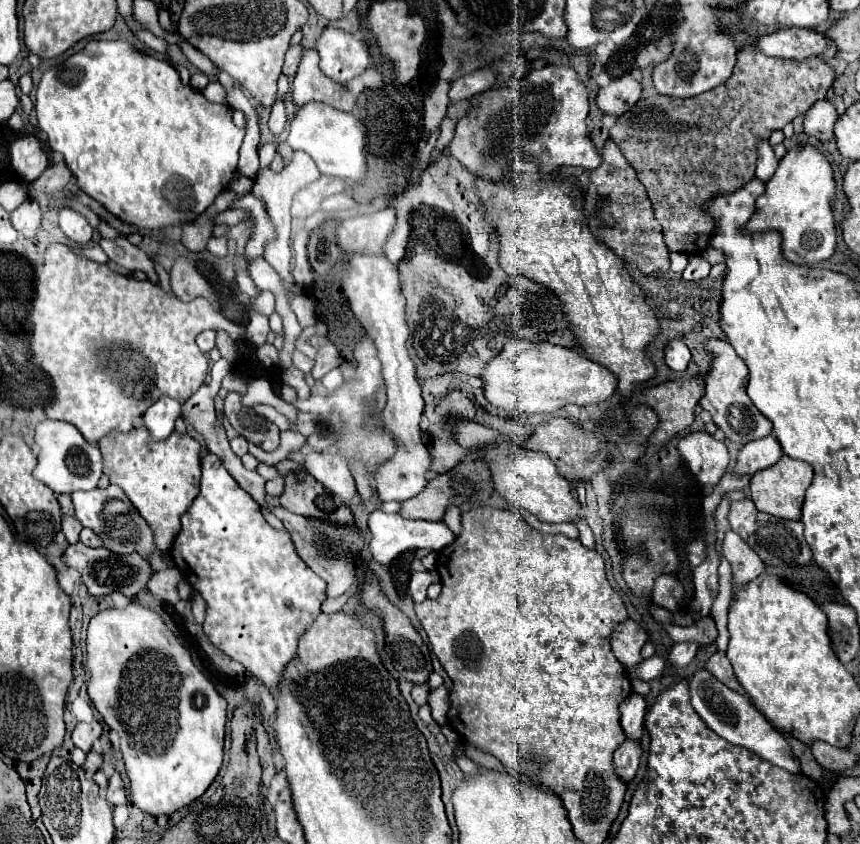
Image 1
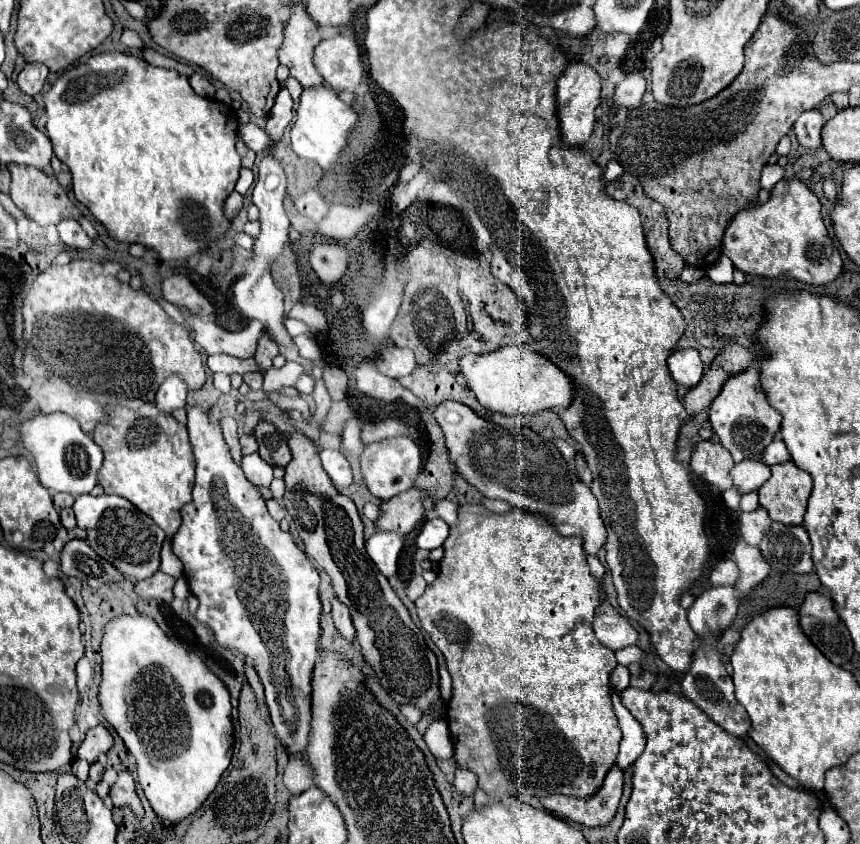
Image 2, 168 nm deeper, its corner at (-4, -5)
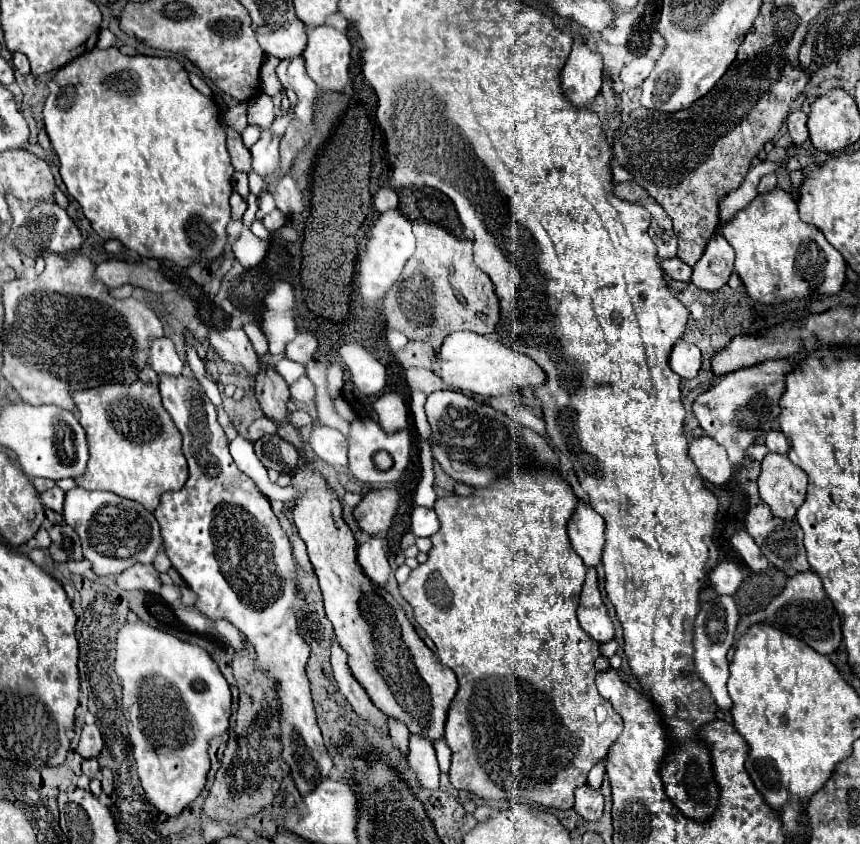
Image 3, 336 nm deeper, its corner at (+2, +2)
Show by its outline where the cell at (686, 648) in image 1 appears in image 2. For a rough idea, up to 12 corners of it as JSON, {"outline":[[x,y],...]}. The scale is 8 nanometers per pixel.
{"outline":[[743,540],[733,550],[741,570],[737,590],[747,594],[765,580],[769,564]]}

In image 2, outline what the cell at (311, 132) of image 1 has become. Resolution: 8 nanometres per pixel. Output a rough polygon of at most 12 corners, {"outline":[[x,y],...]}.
{"outline":[[303,88],[291,144],[331,170],[357,114],[335,90]]}

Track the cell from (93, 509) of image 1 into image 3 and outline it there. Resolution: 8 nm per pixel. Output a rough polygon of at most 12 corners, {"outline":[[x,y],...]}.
{"outline":[[67,491],[63,517],[97,575],[153,563],[153,513],[111,491]]}

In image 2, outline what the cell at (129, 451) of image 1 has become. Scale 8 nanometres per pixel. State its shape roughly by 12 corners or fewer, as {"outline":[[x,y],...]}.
{"outline":[[109,408],[99,486],[173,536],[191,502],[187,428]]}

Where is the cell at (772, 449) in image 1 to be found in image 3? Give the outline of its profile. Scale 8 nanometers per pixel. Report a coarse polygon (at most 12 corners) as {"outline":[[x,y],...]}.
{"outline":[[779,429],[767,435],[771,453],[787,453],[787,439]]}

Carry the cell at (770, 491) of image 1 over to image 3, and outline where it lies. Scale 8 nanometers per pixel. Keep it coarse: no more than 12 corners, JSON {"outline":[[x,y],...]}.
{"outline":[[767,453],[757,483],[773,517],[793,519],[807,475]]}

